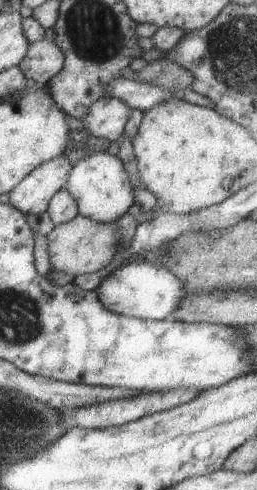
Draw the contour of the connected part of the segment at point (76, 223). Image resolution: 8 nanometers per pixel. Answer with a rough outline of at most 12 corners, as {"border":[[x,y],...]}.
{"border":[[78,214],[45,236],[50,270],[102,270],[131,242],[136,219]]}

